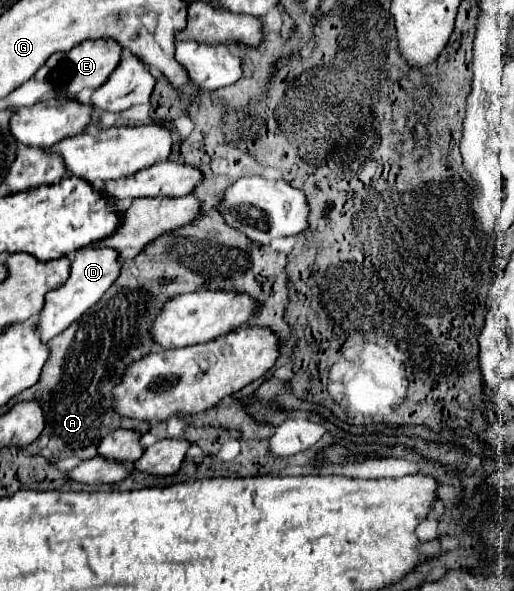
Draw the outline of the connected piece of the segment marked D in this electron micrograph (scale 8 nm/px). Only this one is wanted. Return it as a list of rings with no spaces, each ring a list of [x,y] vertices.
[[[87,245],[87,247],[79,249],[75,255],[75,261],[71,265],[69,281],[59,289],[49,291],[45,297],[47,301],[45,301],[45,307],[37,321],[41,339],[45,343],[51,341],[55,335],[59,335],[63,329],[67,329],[67,325],[71,325],[75,319],[79,319],[91,305],[95,305],[103,297],[103,293],[115,283],[119,273],[121,273],[119,251],[109,249],[109,247],[95,247],[95,245]]]

